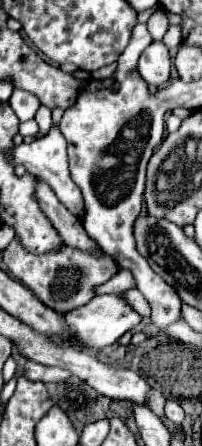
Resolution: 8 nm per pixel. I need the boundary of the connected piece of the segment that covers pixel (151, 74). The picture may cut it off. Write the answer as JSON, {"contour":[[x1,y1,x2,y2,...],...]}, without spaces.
{"contour":[[151,42,151,46,143,50,137,68,147,84,155,86,165,84,169,80,169,70,171,70,171,56,167,46,163,42]]}

